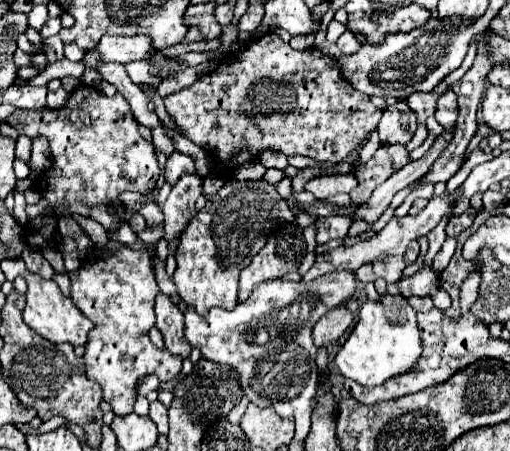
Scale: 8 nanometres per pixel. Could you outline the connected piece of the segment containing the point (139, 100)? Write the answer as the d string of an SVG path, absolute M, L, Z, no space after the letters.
M101 63L99 73L103 75L103 81L111 83L131 103L133 115L135 115L135 119L141 125L145 125L149 129L159 125L157 115L147 111L147 97L145 97L145 93L129 79L129 75L127 75L127 71L125 71L125 67L121 63Z

